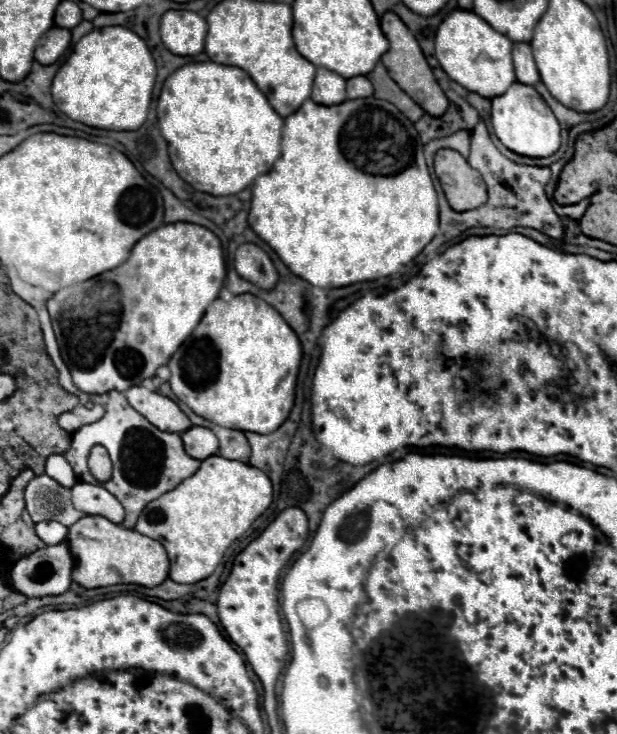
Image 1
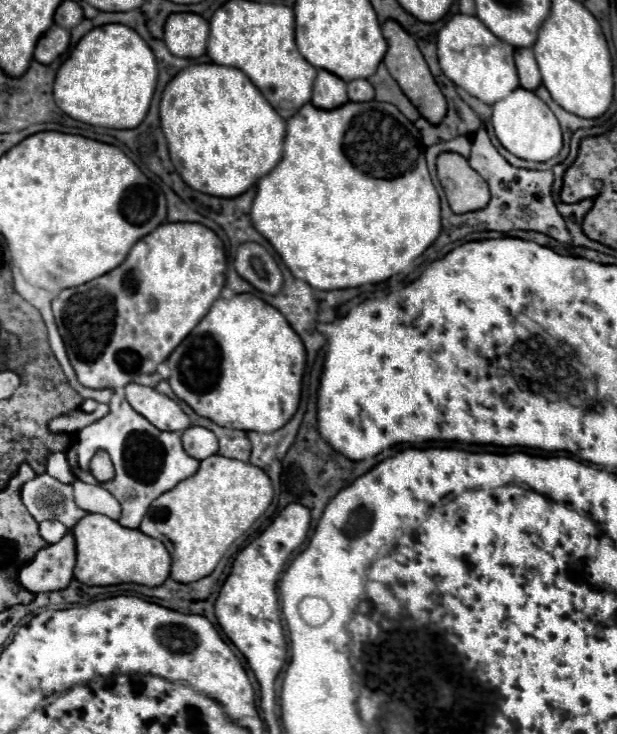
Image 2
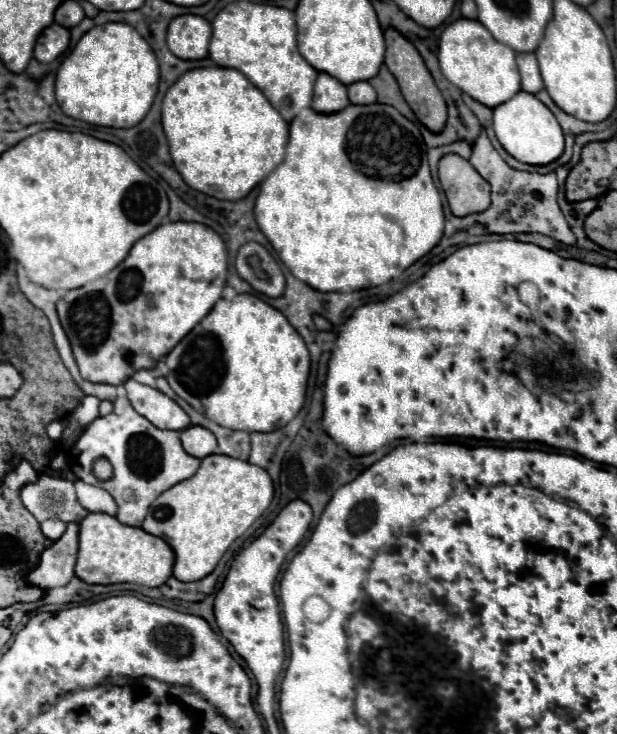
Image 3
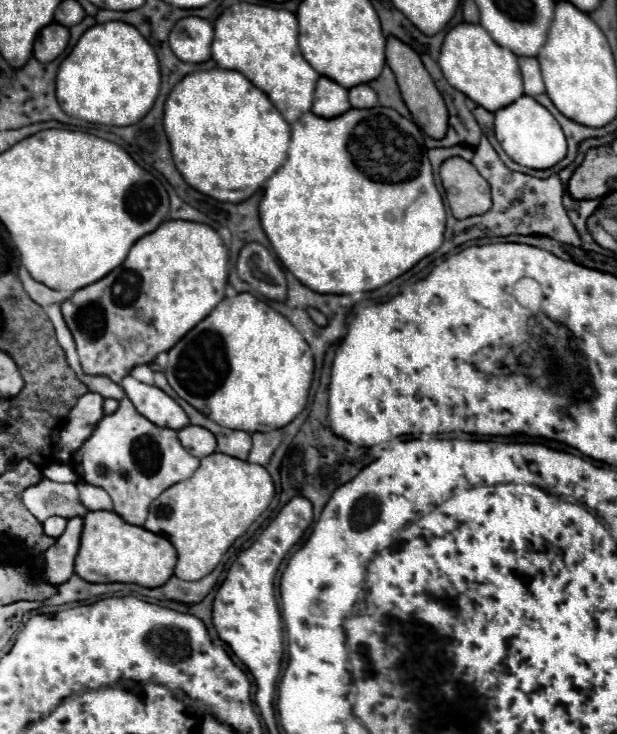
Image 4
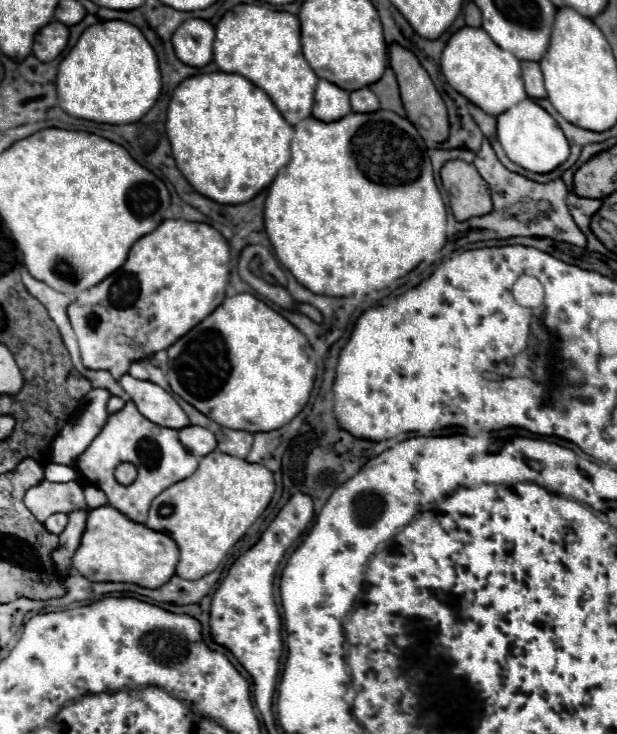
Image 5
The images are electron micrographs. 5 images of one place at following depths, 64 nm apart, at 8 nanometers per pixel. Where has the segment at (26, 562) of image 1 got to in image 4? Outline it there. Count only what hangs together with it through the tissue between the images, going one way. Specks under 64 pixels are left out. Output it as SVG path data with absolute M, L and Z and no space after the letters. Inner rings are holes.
M76 516L68 520L64 534L58 538L56 546L46 550L46 574L44 578L52 584L62 584L74 574L74 558L78 554L80 536L84 528L84 518Z

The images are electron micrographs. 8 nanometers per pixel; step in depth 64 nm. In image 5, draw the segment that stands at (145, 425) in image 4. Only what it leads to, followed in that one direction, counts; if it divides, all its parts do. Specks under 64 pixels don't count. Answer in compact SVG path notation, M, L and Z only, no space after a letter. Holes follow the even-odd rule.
M126 402L120 412L110 414L106 426L92 440L88 450L80 458L76 458L76 468L80 468L80 474L92 486L104 490L112 506L116 506L130 520L144 524L152 500L174 482L180 482L194 474L194 470L198 468L198 458L184 450L174 428L156 426L136 410L134 402ZM120 462L132 462L138 466L138 478L128 486L122 486L114 480L114 468Z

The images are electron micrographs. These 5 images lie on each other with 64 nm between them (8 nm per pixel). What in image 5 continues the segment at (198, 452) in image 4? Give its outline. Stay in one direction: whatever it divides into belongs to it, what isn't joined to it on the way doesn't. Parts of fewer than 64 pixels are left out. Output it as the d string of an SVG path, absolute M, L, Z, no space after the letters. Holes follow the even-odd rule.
M188 426L188 428L182 428L178 434L180 434L182 446L184 446L190 454L194 454L194 456L198 456L198 458L202 458L202 456L206 456L206 454L210 454L210 452L216 450L216 438L214 438L214 434L212 434L210 430L206 430L206 428Z

